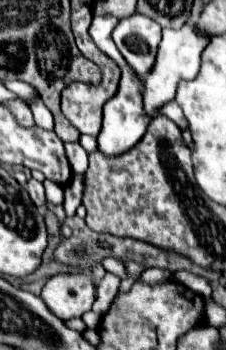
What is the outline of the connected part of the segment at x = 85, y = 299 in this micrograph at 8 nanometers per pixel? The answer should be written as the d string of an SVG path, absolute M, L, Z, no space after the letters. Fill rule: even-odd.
M57 274L43 286L41 298L57 318L71 320L91 310L95 284L85 274Z

